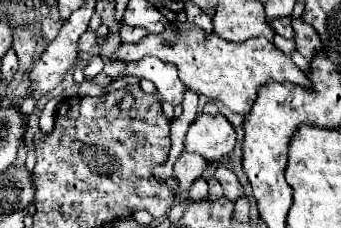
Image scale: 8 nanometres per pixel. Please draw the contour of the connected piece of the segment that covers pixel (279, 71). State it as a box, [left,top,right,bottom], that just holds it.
[111,22,309,114]

